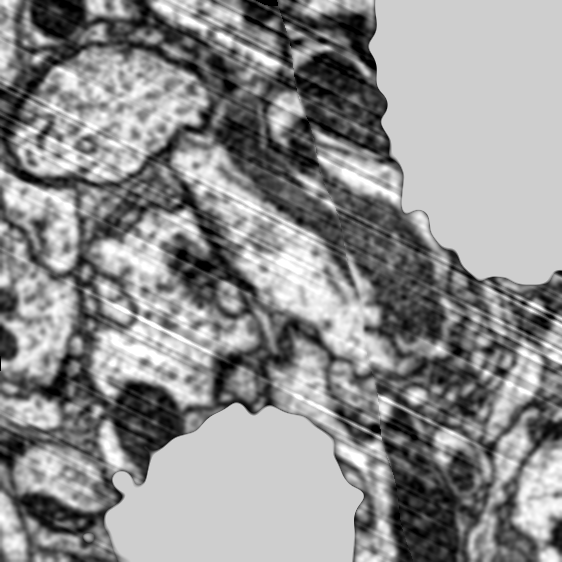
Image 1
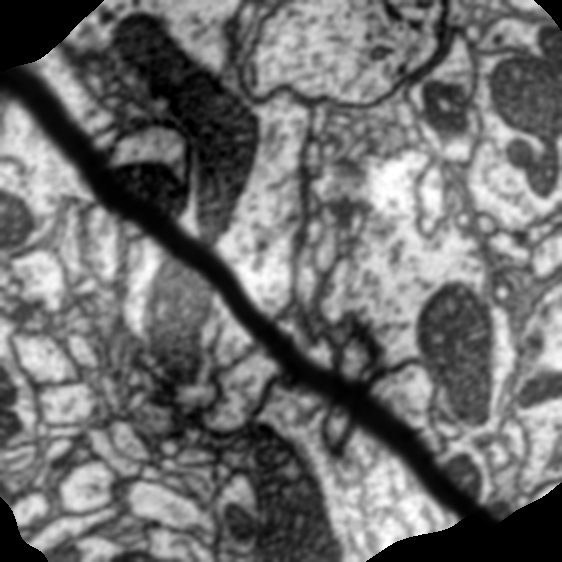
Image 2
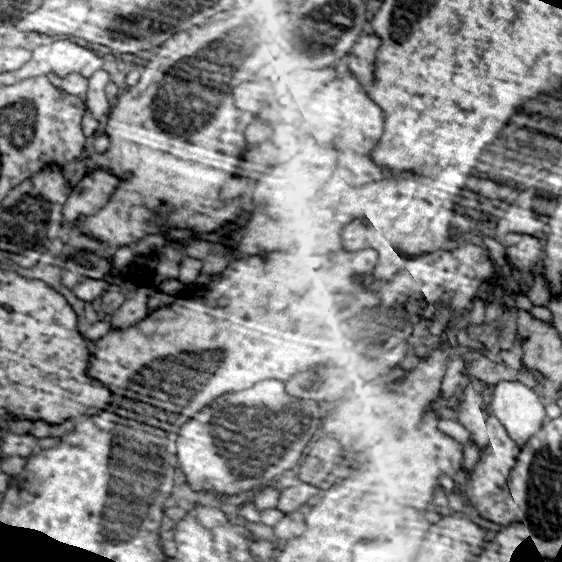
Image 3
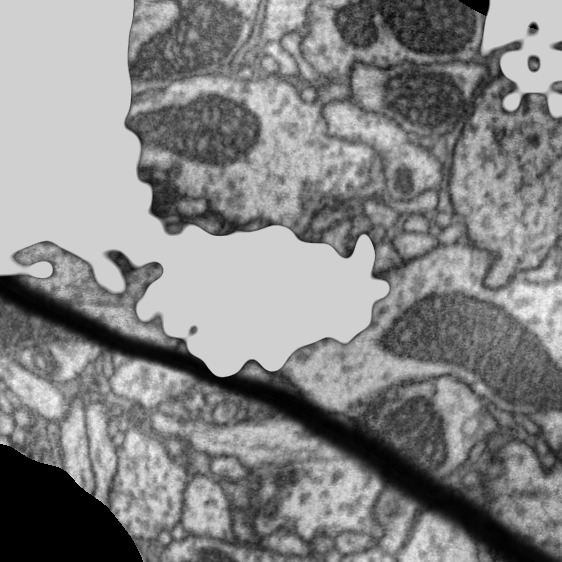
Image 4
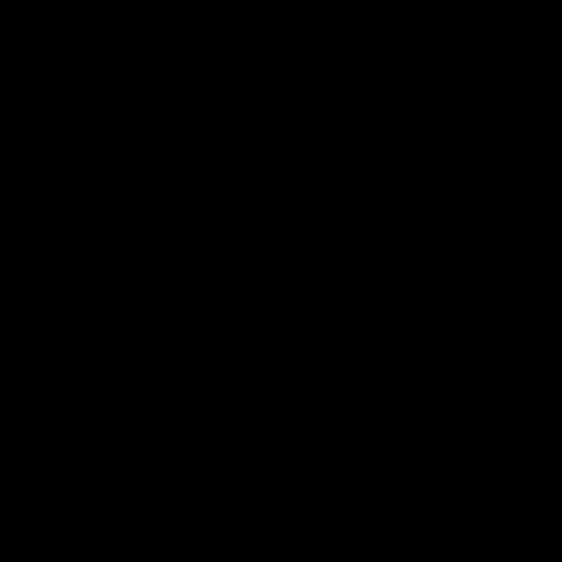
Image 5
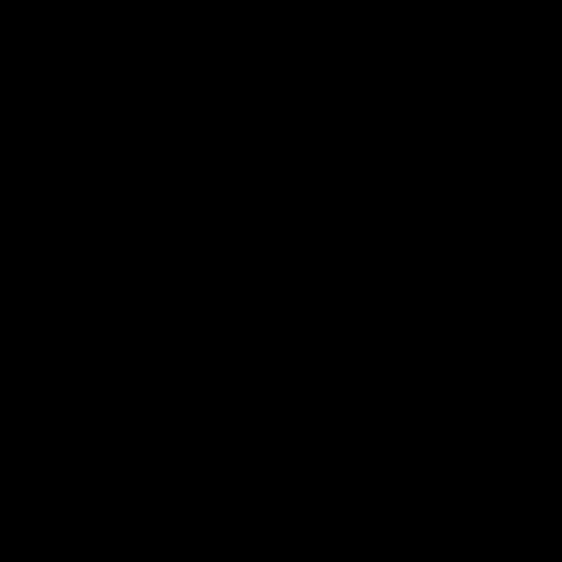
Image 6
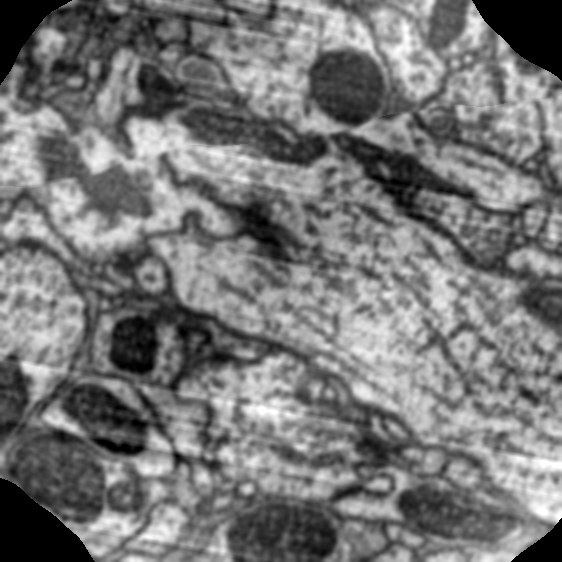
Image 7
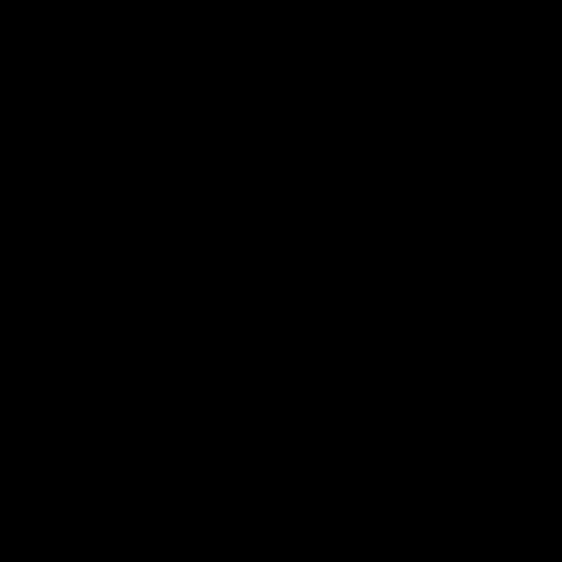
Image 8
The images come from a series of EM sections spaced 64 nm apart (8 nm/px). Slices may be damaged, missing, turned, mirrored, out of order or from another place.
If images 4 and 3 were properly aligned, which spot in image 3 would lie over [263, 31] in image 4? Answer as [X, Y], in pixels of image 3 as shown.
[90, 62]

